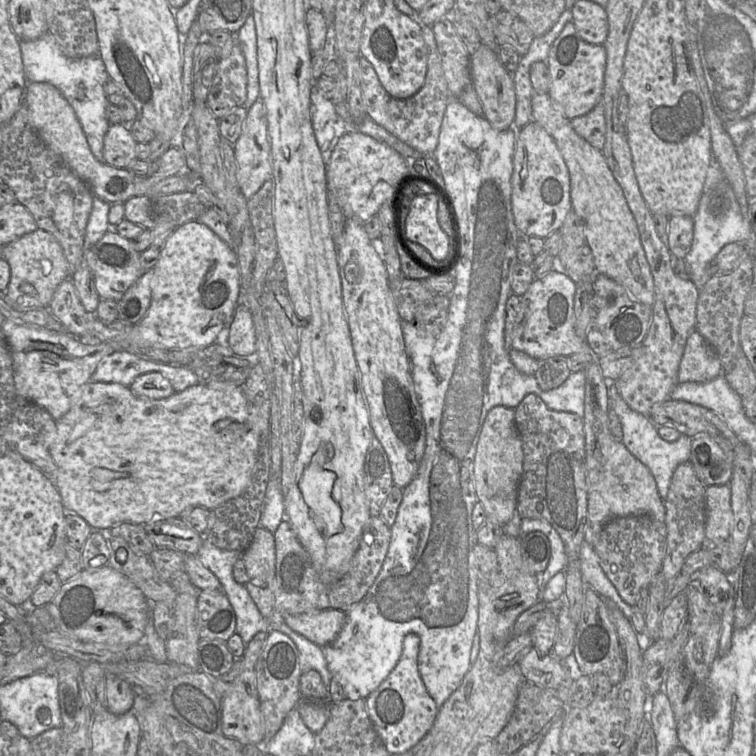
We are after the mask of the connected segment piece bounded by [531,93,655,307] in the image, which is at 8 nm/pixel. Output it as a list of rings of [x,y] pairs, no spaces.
[[[534,93],[531,110],[532,120],[553,138],[567,165],[572,210],[583,221],[585,243],[591,249],[596,273],[613,279],[636,301],[652,307],[655,301],[654,279],[637,223],[602,152],[575,132],[571,120],[564,115],[548,93]]]

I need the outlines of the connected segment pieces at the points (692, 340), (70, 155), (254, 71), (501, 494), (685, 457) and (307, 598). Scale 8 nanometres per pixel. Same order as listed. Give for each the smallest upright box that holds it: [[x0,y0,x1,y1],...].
[[678,329,722,383],[25,82,200,204],[236,14,260,109],[474,406,523,526],[607,384,692,501],[274,515,391,615]]

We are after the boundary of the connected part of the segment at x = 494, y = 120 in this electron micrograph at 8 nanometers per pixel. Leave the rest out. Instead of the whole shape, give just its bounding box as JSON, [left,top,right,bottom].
[470,44,516,131]

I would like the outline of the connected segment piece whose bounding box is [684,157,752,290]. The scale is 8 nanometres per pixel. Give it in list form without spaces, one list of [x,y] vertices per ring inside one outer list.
[[[714,157],[710,161],[703,192],[693,220],[694,238],[691,249],[684,259],[685,275],[700,290],[711,277],[707,272],[707,265],[719,253],[722,247],[733,242],[744,243],[752,230],[749,218],[745,218],[742,215],[733,189]]]

